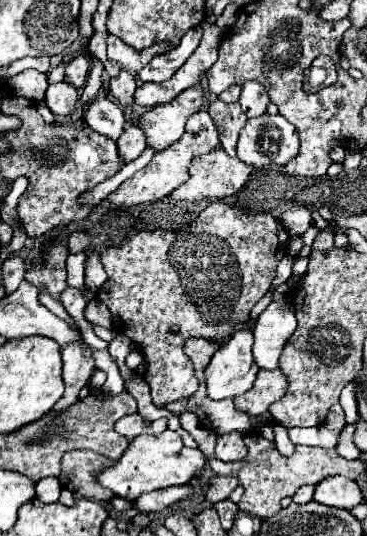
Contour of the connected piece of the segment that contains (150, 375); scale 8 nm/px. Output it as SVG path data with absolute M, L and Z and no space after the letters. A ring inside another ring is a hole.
M211 201L185 227L139 231L131 235L123 245L107 247L101 253L101 263L109 281L105 281L105 285L99 289L97 299L111 311L113 329L139 345L147 361L143 379L149 383L151 397L157 407L165 407L167 403L179 399L189 399L199 389L199 381L193 377L191 359L183 351L185 341L189 337L207 337L219 343L227 343L235 333L235 325L247 323L251 307L269 291L271 281L275 279L275 269L287 255L287 243L289 233L273 215L245 215L231 205ZM173 325L179 327L177 333L171 331Z

